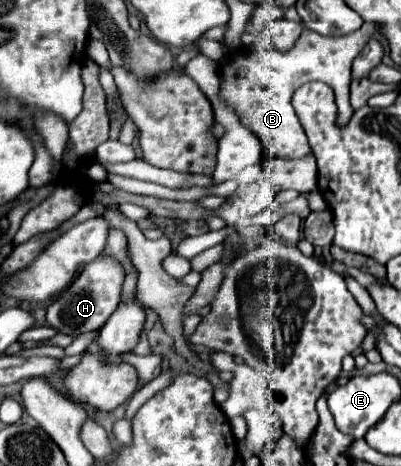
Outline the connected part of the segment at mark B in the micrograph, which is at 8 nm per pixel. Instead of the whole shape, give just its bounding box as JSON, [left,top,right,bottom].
[220,23,376,159]

